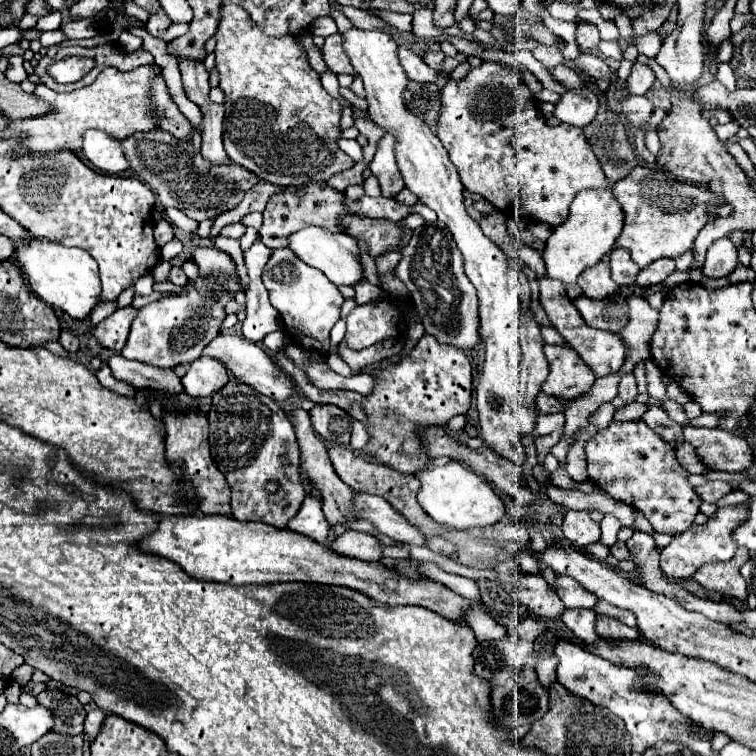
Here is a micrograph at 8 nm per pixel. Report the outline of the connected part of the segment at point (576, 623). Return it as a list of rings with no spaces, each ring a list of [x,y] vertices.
[[[576,608],[576,610],[564,610],[562,614],[562,622],[574,632],[574,636],[580,640],[580,642],[586,642],[586,644],[594,644],[598,642],[598,634],[596,634],[596,614],[594,610],[582,610],[582,608]]]

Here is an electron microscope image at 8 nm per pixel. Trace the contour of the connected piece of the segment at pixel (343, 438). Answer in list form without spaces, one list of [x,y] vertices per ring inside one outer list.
[[[314,404],[310,410],[310,420],[314,430],[330,444],[350,444],[350,430],[354,424],[354,418],[338,406],[332,404]]]

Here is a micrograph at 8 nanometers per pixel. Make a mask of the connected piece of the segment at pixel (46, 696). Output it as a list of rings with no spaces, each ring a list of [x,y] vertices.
[[[44,690],[36,696],[38,702],[48,708],[54,716],[54,732],[62,734],[82,734],[84,706],[72,694],[62,694],[60,690]]]

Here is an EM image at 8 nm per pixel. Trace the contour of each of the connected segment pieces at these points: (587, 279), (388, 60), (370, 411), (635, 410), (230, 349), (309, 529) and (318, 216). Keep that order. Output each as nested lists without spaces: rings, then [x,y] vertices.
[[[604,262],[586,268],[586,272],[578,278],[578,286],[582,288],[584,296],[592,300],[606,300],[620,290],[620,286],[610,280],[610,268]]]
[[[350,28],[346,32],[342,32],[342,40],[344,40],[344,50],[348,54],[348,58],[352,60],[354,70],[362,76],[364,80],[364,88],[366,88],[366,98],[368,98],[368,114],[376,120],[378,126],[382,126],[386,132],[392,132],[396,136],[396,162],[398,168],[404,176],[406,188],[412,190],[428,208],[432,208],[438,214],[438,220],[442,220],[450,234],[454,236],[454,242],[458,244],[458,250],[464,256],[464,272],[468,276],[468,280],[472,282],[472,286],[478,290],[478,300],[480,300],[480,336],[482,342],[486,346],[486,360],[484,360],[484,370],[482,370],[482,378],[478,382],[476,388],[476,404],[478,404],[478,414],[480,414],[480,434],[486,440],[486,444],[492,446],[494,452],[498,452],[500,456],[510,458],[514,464],[522,466],[526,462],[526,454],[524,454],[524,446],[520,442],[520,432],[516,428],[518,424],[518,410],[516,410],[516,394],[518,394],[518,368],[520,368],[520,344],[518,344],[518,314],[520,314],[520,298],[518,298],[518,290],[516,290],[516,280],[518,280],[518,272],[510,270],[507,265],[506,256],[500,248],[488,236],[482,232],[480,224],[476,224],[476,220],[472,220],[464,208],[464,198],[462,194],[458,194],[458,184],[460,184],[460,176],[454,168],[454,164],[448,158],[448,152],[444,150],[442,142],[428,130],[428,126],[416,118],[412,112],[408,112],[402,104],[402,92],[408,84],[406,80],[406,72],[398,62],[398,54],[396,54],[396,42],[392,40],[390,34],[380,32],[380,30],[360,30],[360,28]]]
[[[424,334],[408,356],[396,364],[386,360],[376,382],[374,392],[364,398],[372,436],[364,452],[402,474],[416,474],[430,462],[418,440],[418,426],[440,426],[456,414],[466,414],[472,396],[472,366],[460,348],[438,344],[434,336]]]
[[[632,402],[626,406],[620,406],[614,414],[614,420],[634,420],[634,418],[642,418],[644,412],[648,410],[648,404],[640,404],[640,402]]]
[[[220,332],[220,334],[204,348],[202,354],[220,360],[220,362],[226,366],[226,370],[228,370],[238,382],[244,382],[244,384],[256,388],[258,392],[266,394],[266,396],[272,398],[272,400],[286,400],[286,398],[290,398],[290,396],[294,394],[294,384],[292,384],[292,380],[290,380],[286,374],[282,374],[282,370],[274,364],[274,360],[272,360],[258,344],[254,344],[254,342],[248,342],[248,340],[240,338],[240,336],[228,334],[228,332]]]
[[[308,494],[304,498],[298,514],[288,522],[288,528],[302,534],[302,536],[312,538],[318,544],[328,544],[330,526],[328,526],[328,520],[324,518],[320,506],[322,506],[320,500],[316,496]]]
[[[314,182],[314,184],[306,184],[304,186],[306,194],[304,198],[298,198],[292,194],[292,188],[274,194],[264,210],[264,224],[260,228],[260,240],[268,246],[268,248],[286,248],[286,236],[290,236],[292,232],[306,228],[306,226],[324,226],[330,232],[342,232],[338,226],[338,218],[348,214],[346,208],[342,206],[342,192],[332,190],[328,186],[324,186],[322,182]]]

